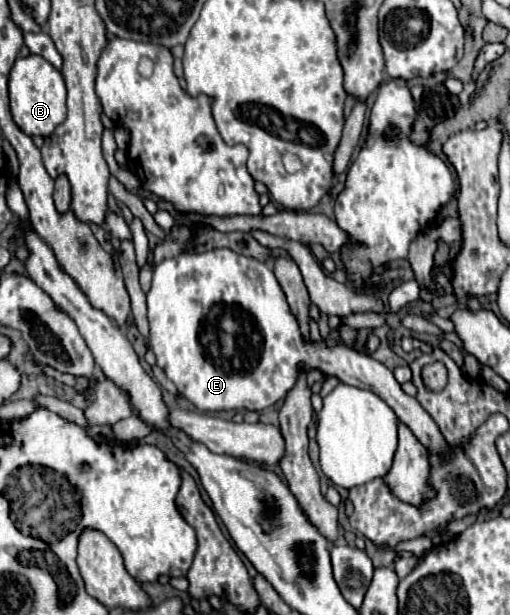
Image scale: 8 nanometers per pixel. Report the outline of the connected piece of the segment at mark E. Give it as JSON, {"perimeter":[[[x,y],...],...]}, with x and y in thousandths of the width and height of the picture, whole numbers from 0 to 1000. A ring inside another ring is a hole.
{"perimeter":[[[424,403],[424,407],[408,407],[408,410],[396,410],[396,413],[384,413],[384,410],[357,410],[341,420],[322,420],[306,436],[302,436],[302,452],[298,452],[298,468],[294,475],[286,478],[290,485],[290,524],[294,524],[294,566],[298,572],[306,576],[306,592],[325,605],[325,611],[345,624],[349,637],[369,650],[376,654],[392,670],[447,670],[447,667],[494,667],[494,670],[510,670],[525,660],[537,660],[541,654],[557,650],[561,641],[580,628],[584,615],[588,615],[588,605],[608,605],[608,602],[627,602],[635,611],[655,611],[663,615],[671,624],[682,624],[682,628],[698,628],[698,631],[710,631],[710,634],[725,634],[733,637],[737,644],[745,644],[757,657],[765,657],[765,663],[773,663],[776,676],[784,680],[788,689],[796,689],[808,706],[835,725],[843,728],[847,735],[863,735],[875,728],[875,715],[871,709],[859,702],[859,693],[851,689],[851,683],[843,680],[843,673],[820,657],[816,647],[804,647],[788,631],[784,624],[776,621],[769,602],[761,602],[753,592],[737,589],[733,582],[725,582],[722,576],[698,569],[698,566],[678,566],[675,559],[659,559],[659,563],[643,563],[635,553],[627,556],[616,556],[616,553],[596,553],[592,540],[588,540],[588,527],[580,520],[580,514],[573,511],[565,491],[561,491],[561,481],[553,475],[553,465],[549,459],[541,455],[537,449],[537,439],[522,429],[522,426],[510,426],[494,416],[475,416],[475,413],[463,413],[459,407],[451,403]]]}

